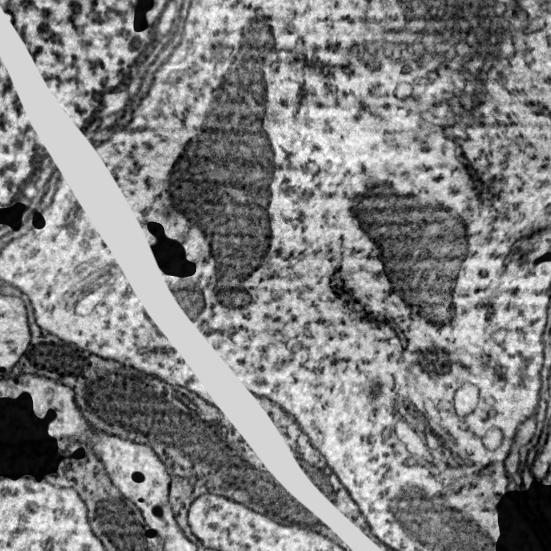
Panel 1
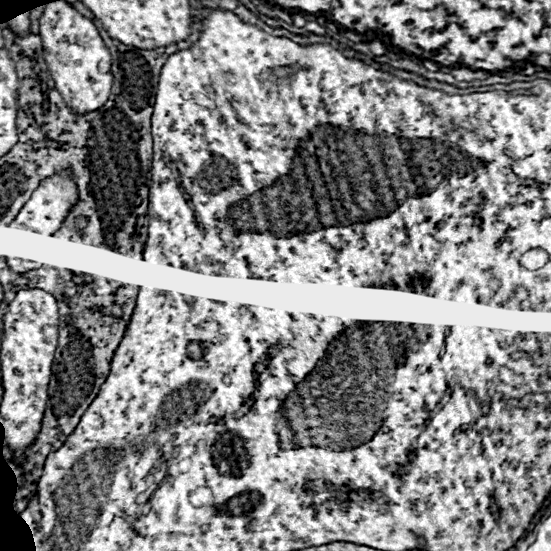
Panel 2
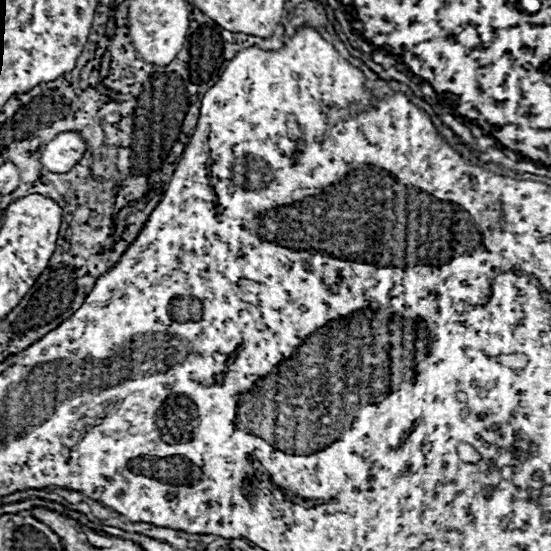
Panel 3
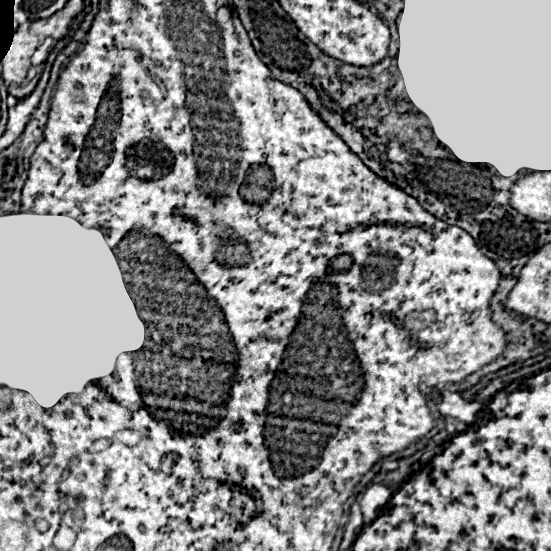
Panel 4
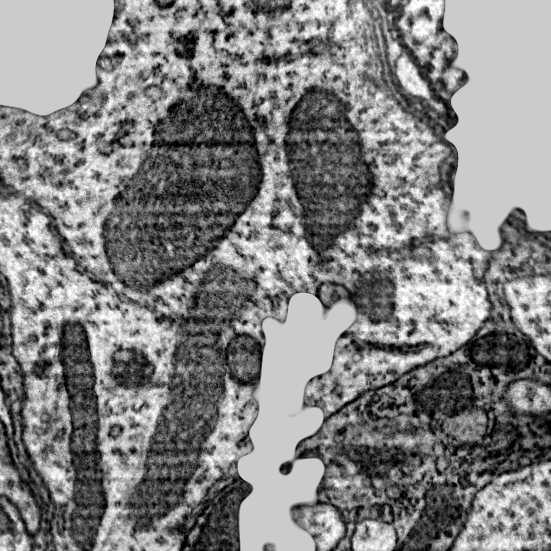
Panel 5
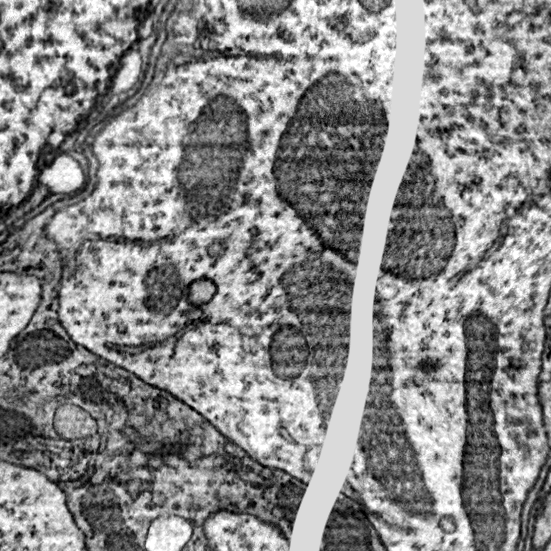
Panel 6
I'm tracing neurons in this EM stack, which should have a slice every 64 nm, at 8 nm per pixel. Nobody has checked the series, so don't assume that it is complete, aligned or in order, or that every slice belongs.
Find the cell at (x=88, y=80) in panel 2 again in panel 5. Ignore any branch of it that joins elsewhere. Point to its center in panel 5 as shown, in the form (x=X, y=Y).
(x=527, y=398)

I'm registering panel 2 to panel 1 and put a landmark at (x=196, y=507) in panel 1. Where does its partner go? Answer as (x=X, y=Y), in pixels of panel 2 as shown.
(x=42, y=292)

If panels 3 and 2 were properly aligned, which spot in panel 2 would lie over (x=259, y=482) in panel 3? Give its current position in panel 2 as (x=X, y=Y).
(x=330, y=483)

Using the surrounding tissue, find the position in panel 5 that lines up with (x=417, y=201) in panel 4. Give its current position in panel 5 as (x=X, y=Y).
(x=401, y=373)

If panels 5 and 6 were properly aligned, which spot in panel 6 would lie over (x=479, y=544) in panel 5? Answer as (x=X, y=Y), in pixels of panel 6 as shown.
(x=63, y=543)

